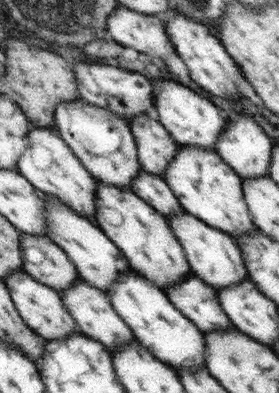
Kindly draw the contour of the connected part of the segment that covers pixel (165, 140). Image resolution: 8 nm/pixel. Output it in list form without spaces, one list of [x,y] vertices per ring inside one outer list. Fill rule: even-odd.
[[[137,114],[132,119],[129,124],[137,141],[138,160],[142,169],[163,178],[167,164],[178,152],[178,144],[157,118]]]

